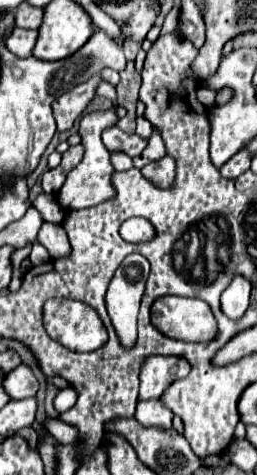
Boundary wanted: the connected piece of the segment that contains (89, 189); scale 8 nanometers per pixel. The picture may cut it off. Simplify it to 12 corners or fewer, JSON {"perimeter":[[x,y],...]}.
{"perimeter":[[83,139],[85,157],[57,193],[65,211],[115,197],[109,151]]}

